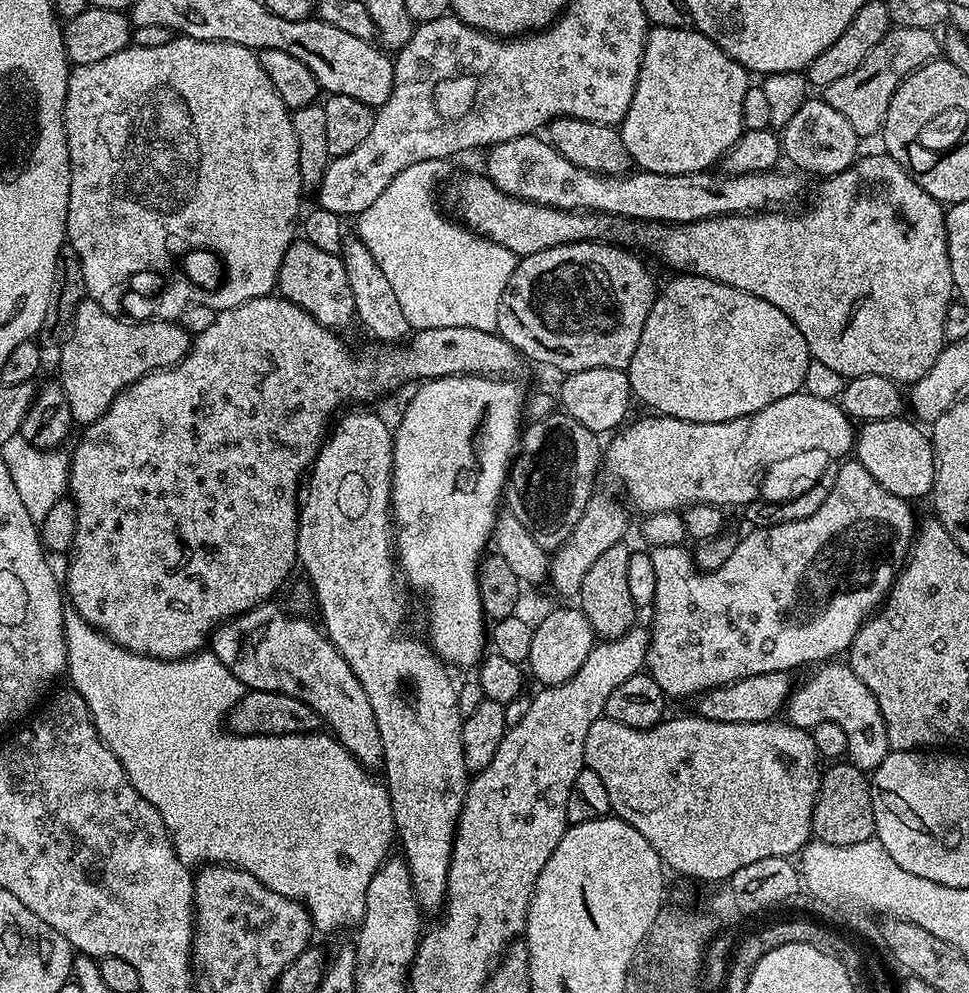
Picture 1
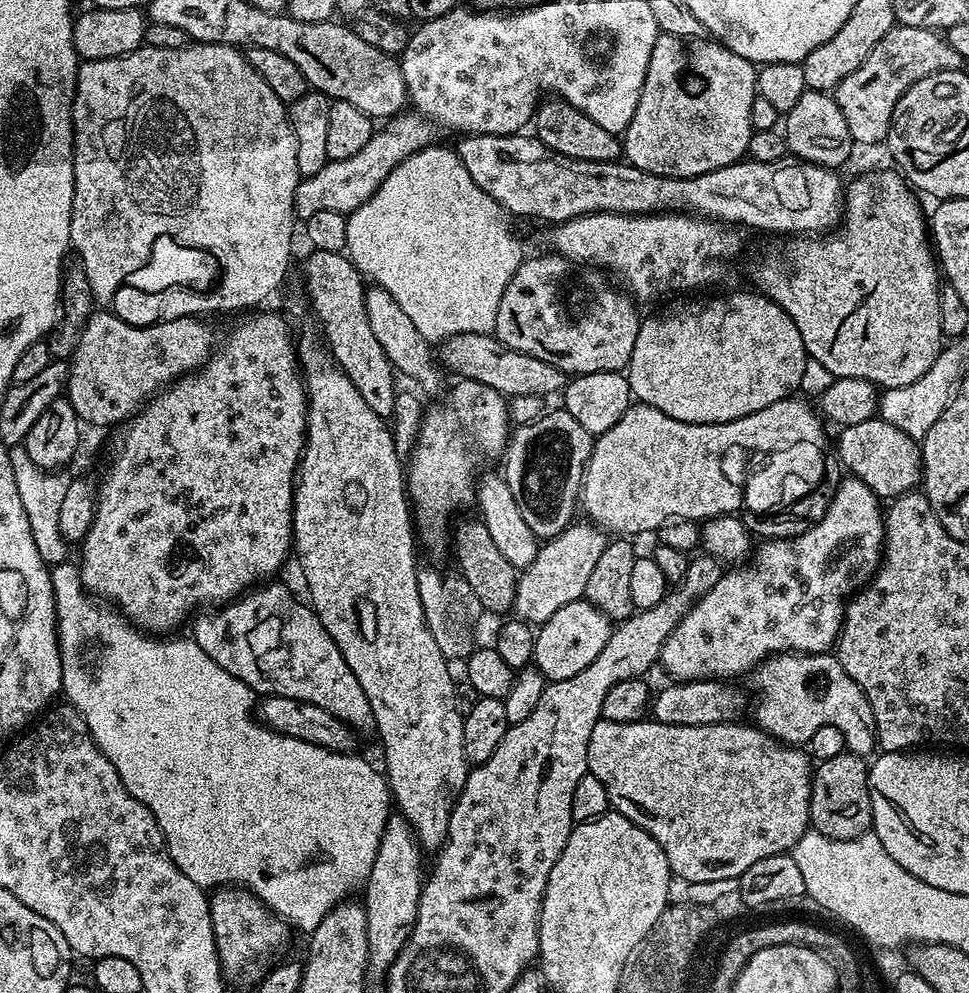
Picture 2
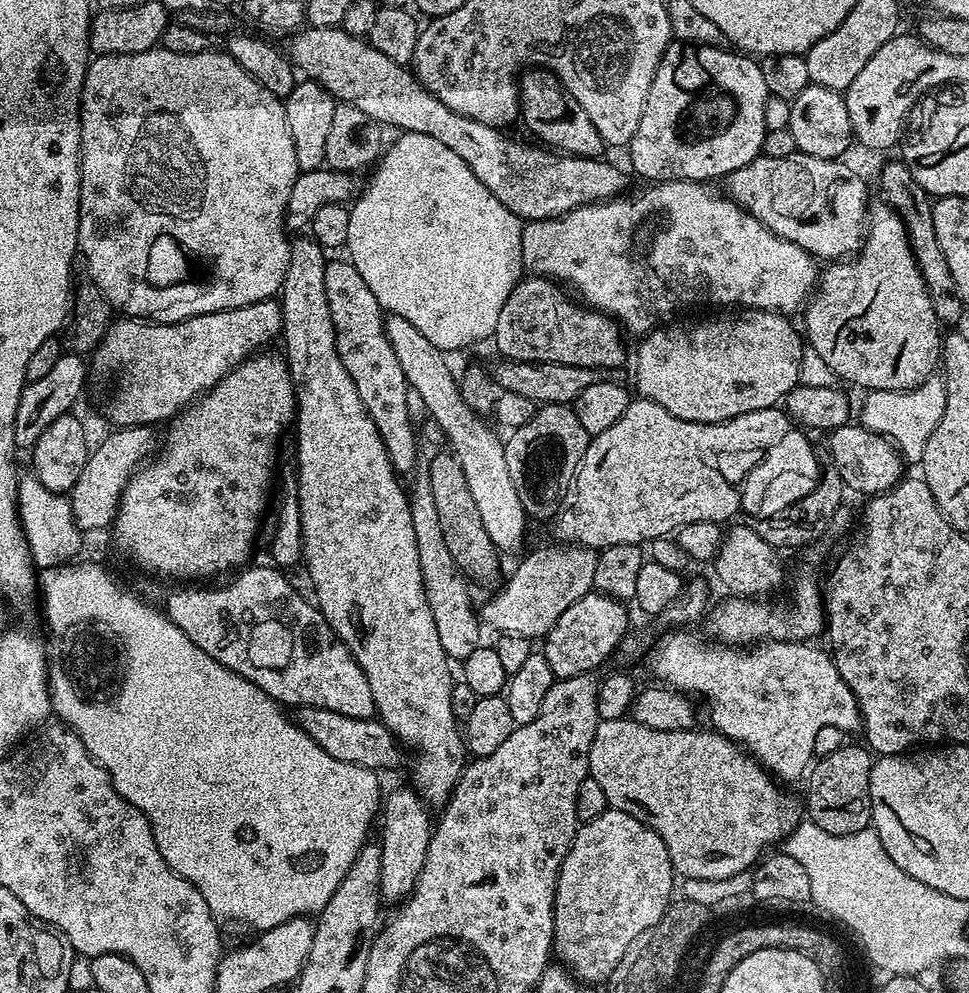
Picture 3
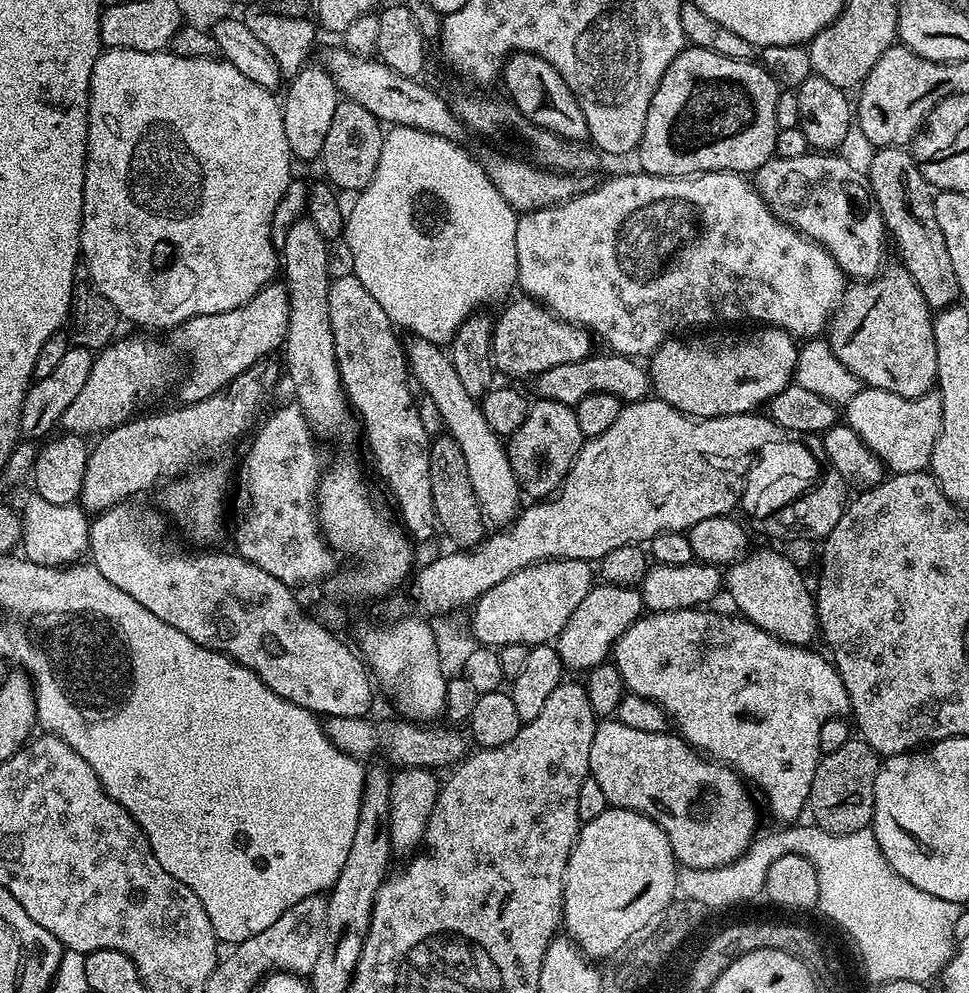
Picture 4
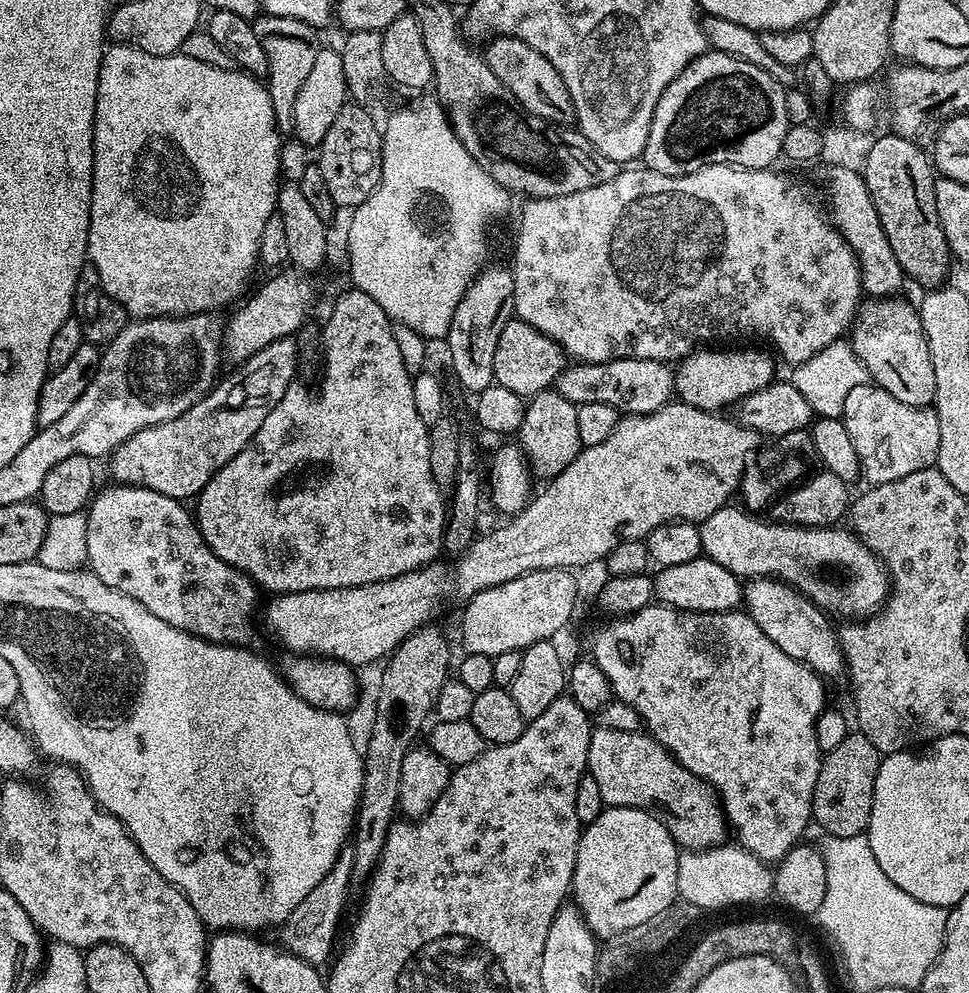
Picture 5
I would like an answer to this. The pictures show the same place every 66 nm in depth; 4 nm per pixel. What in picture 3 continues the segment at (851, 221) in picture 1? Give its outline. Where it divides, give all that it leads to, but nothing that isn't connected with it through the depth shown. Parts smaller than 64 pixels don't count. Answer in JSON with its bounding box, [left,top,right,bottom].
[802,203,942,392]

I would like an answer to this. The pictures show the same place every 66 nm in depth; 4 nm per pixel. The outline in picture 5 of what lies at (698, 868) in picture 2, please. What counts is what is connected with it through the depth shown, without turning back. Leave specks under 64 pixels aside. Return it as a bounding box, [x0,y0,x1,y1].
[587,727,730,852]

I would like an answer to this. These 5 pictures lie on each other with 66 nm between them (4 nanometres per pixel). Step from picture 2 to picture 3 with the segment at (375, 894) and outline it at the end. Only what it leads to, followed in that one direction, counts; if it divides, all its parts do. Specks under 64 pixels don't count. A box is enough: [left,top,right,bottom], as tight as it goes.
[378,786,433,902]

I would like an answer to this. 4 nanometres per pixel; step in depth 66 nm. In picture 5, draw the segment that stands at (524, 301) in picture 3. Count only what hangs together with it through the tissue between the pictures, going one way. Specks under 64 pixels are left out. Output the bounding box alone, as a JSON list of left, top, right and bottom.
[493,318,566,398]

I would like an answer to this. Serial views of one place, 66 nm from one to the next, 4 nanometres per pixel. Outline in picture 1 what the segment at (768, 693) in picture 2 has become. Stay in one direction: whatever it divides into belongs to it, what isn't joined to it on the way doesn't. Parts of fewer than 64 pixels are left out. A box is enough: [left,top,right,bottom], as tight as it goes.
[786,662,889,773]

